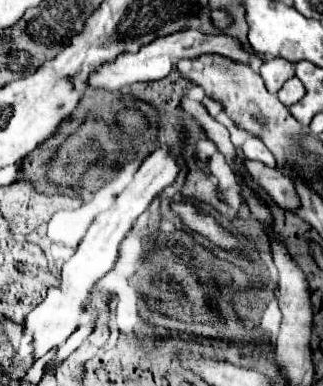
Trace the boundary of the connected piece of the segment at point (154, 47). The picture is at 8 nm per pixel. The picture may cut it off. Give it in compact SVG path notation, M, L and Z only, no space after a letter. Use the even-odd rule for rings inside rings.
M185 29L185 31L177 31L168 36L159 37L147 45L142 45L137 53L117 55L117 59L113 59L113 63L103 63L101 67L97 67L97 71L93 71L93 75L89 75L87 85L93 89L103 89L103 91L119 91L125 85L133 85L139 81L163 79L171 71L173 63L177 63L181 59L193 59L193 57L199 57L205 53L219 53L219 55L229 57L239 63L249 63L249 59L251 59L251 55L247 55L241 49L241 43L233 37L227 37L227 35L207 37L207 35L199 35L191 29Z

